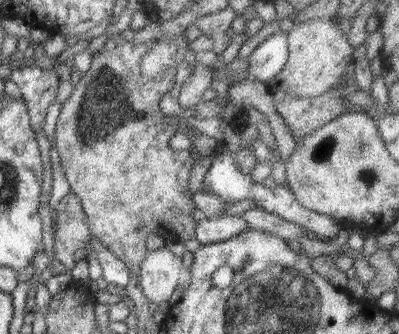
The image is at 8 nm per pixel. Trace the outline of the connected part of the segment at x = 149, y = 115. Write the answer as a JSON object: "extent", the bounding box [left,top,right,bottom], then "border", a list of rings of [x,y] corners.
{"extent":[55,33,200,302],"border":[[[117,33],[110,35],[97,54],[92,54],[90,69],[82,75],[72,88],[71,96],[62,104],[55,128],[61,168],[71,185],[71,192],[80,199],[92,236],[96,236],[129,269],[131,280],[126,286],[127,294],[135,302],[147,302],[148,299],[139,284],[141,262],[147,254],[147,236],[158,234],[166,241],[185,242],[193,239],[196,231],[189,176],[200,155],[192,144],[187,144],[181,152],[169,148],[170,139],[177,130],[185,137],[195,131],[184,124],[174,127],[169,122],[170,116],[163,115],[159,109],[160,99],[175,86],[176,70],[165,69],[156,79],[150,79],[140,69],[141,61],[154,41],[155,37],[144,43],[135,43]]]}

